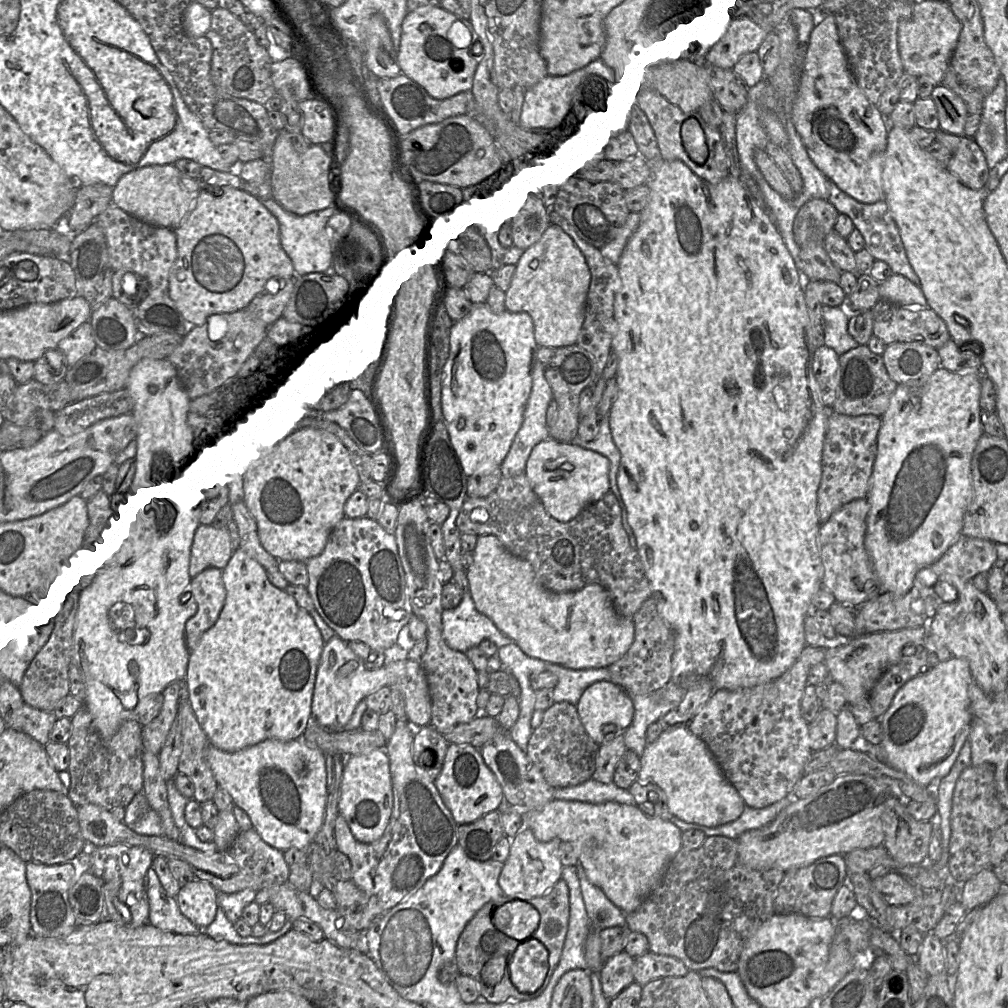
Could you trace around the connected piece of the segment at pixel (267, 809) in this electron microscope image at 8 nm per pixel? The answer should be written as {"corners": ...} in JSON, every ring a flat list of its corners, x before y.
{"corners":[[267,739,233,753,209,745,207,760,218,786,226,790,233,803,247,813,253,828,264,842,282,852,297,848,306,851,309,856,310,845,323,824,326,810,328,791,325,753,310,747,303,739]]}

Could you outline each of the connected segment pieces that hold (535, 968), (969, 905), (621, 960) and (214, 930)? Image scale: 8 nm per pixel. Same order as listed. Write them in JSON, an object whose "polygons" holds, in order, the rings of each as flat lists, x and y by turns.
{"polygons":[[[533,938,521,943,509,962,511,982,523,994,536,992,542,986,548,969,548,951]],[[992,868,982,869,962,883,961,904,966,911,980,908,991,901,1003,888,1003,884,994,874]],[[625,951,604,962,598,974,603,994,608,1001,634,982,633,964,634,958]],[[218,907,215,920,203,931,216,941,227,941,234,945,250,945,258,944,265,945,276,941,278,938,285,935,291,929,292,921,287,920,284,926,276,932,268,931,261,937,242,937,235,930,234,924,228,920,222,907]]]}

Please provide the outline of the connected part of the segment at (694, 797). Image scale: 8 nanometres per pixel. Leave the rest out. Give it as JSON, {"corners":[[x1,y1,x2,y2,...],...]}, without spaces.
{"corners":[[687,725,663,730,656,741,647,744,640,756,640,771,637,780,656,784,664,792,672,815,687,823,707,827,721,826,738,819,746,806,736,788,725,777,706,743,693,734]]}

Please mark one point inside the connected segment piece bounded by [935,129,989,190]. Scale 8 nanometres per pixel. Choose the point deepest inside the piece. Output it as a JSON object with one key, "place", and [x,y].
{"place":[968,164]}

